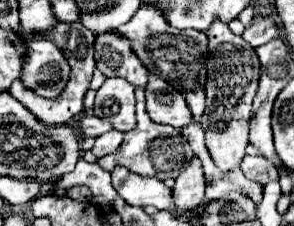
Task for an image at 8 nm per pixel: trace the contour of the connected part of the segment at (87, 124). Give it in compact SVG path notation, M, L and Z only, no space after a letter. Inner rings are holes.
M85 115L81 119L79 127L81 127L83 137L99 137L99 135L103 135L103 133L107 133L107 131L113 129L111 123L107 123L107 119L99 119L95 115Z

